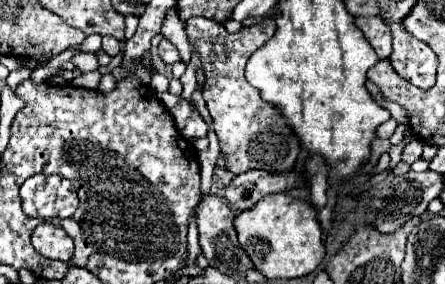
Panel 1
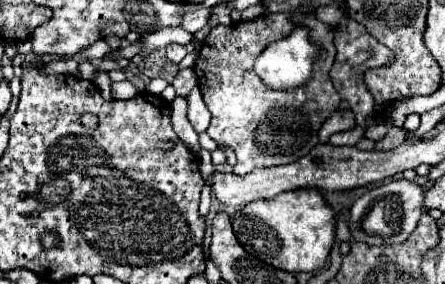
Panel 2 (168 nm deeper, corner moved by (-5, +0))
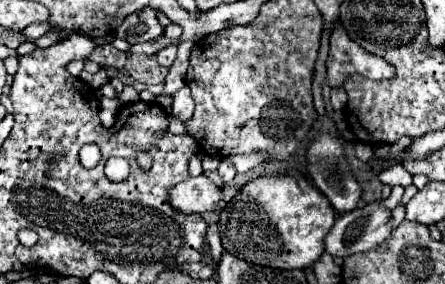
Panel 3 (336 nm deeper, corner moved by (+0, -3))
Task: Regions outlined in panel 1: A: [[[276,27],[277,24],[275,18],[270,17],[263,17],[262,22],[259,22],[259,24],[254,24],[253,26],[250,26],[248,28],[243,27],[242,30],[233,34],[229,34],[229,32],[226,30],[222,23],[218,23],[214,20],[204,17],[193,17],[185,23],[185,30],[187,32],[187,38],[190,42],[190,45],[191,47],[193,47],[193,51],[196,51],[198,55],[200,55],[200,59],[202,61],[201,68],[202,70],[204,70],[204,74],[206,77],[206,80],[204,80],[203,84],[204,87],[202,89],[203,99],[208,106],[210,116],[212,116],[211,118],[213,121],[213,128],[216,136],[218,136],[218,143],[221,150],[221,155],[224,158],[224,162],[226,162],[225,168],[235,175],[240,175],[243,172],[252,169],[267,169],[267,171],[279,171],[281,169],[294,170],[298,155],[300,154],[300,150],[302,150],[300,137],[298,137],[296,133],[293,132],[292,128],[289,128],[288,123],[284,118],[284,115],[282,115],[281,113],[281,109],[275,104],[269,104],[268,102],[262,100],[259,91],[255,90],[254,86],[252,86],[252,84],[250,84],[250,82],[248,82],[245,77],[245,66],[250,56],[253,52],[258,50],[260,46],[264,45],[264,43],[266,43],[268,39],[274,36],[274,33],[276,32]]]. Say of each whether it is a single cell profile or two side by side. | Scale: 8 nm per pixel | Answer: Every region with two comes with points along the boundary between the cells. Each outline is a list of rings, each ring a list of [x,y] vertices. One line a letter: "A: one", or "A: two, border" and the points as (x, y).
A: one

